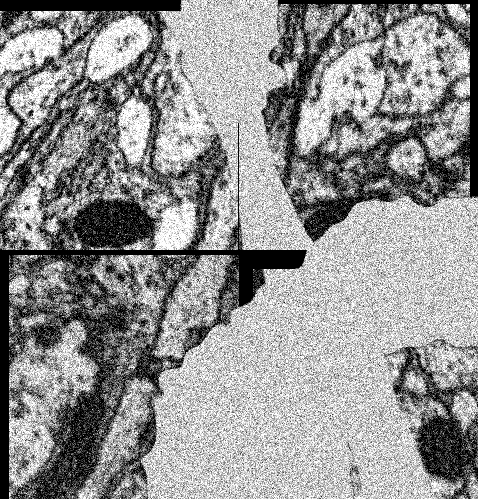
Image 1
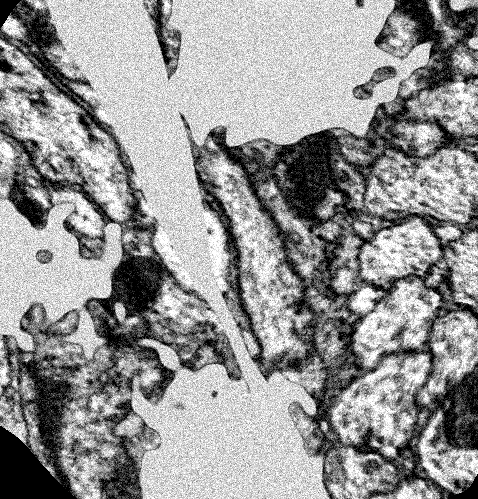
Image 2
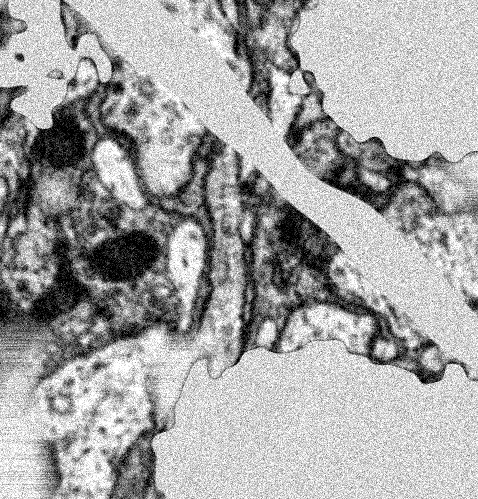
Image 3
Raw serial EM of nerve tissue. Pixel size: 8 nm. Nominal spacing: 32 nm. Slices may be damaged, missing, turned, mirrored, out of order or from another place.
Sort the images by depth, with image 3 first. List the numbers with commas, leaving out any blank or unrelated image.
3, 2, 1

